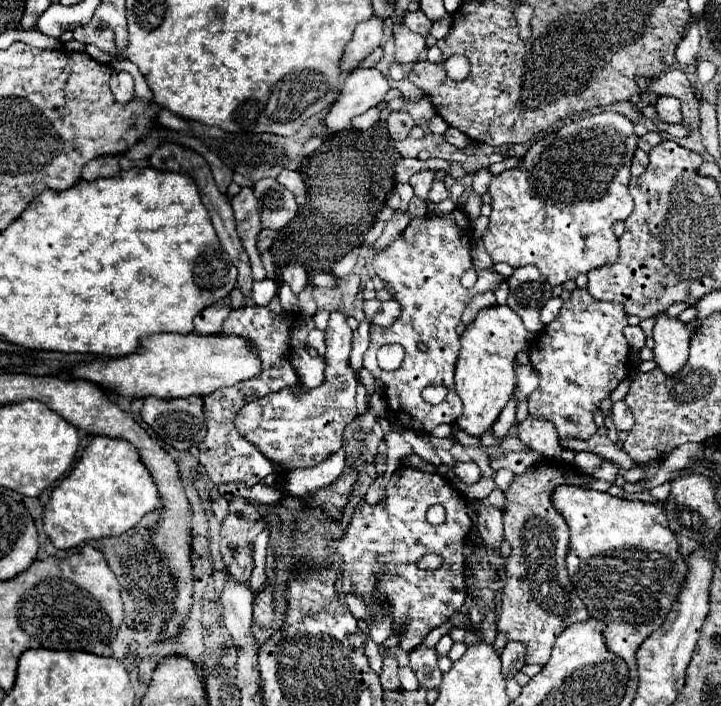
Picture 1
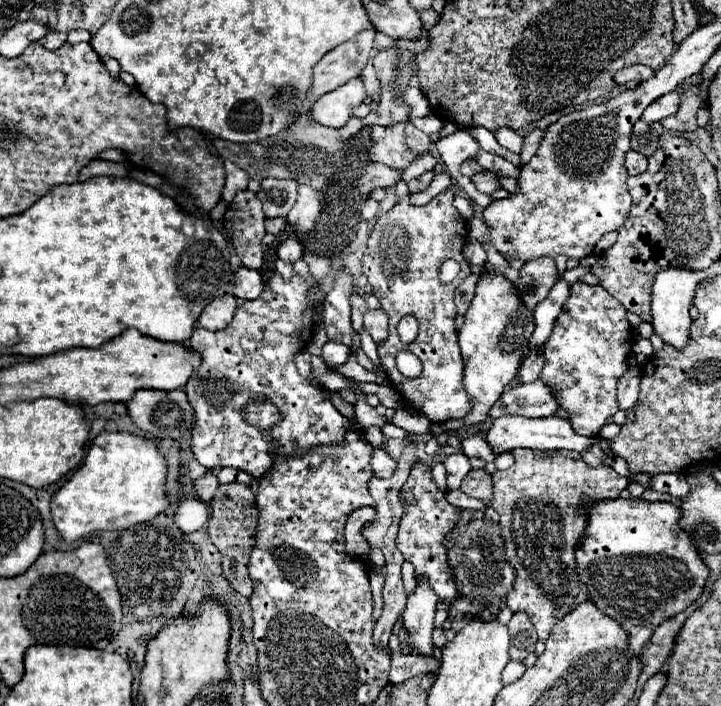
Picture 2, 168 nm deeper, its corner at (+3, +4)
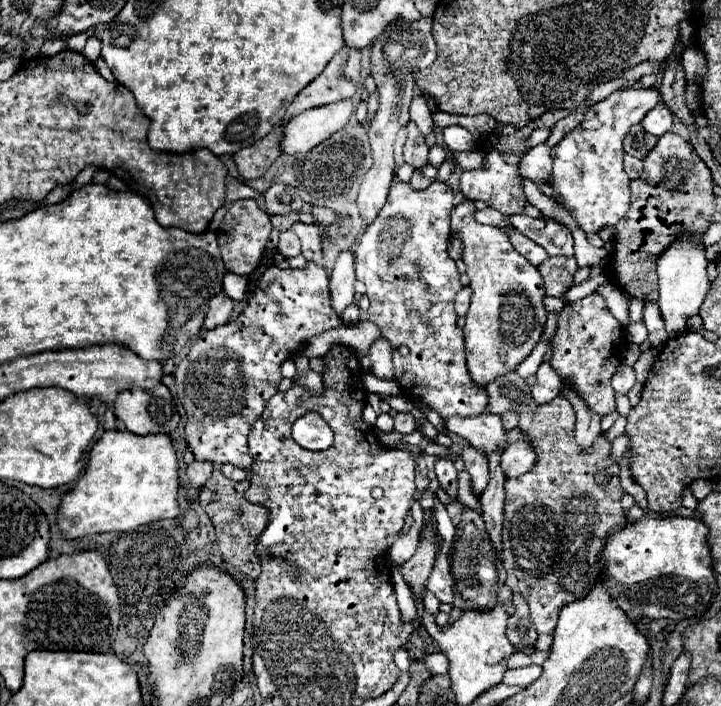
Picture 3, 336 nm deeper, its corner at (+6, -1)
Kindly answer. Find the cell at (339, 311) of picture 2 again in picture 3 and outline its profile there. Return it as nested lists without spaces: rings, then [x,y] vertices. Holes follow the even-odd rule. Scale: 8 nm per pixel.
[[[340,252],[330,274],[330,304],[338,316],[354,302],[354,282],[354,256],[352,252]]]

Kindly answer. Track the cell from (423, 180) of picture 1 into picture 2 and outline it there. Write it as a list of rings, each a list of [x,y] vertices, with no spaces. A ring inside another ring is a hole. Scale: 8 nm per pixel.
[[[423,153],[423,155],[419,155],[419,157],[403,171],[403,181],[411,181],[411,179],[419,177],[419,175],[423,175],[425,171],[431,171],[435,165],[437,165],[437,159],[435,159],[431,153]]]

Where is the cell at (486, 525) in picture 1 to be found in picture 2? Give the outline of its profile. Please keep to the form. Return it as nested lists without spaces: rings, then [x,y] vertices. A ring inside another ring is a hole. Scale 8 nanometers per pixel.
[[[471,469],[461,483],[461,491],[475,499],[491,499],[493,495],[491,475],[485,469]]]

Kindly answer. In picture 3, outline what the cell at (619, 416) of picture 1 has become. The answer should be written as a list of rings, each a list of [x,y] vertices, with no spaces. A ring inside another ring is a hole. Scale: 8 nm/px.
[[[620,364],[618,370],[616,370],[616,374],[612,376],[612,388],[614,388],[618,394],[628,394],[630,388],[634,386],[634,382],[636,382],[636,378],[634,378],[634,368]]]

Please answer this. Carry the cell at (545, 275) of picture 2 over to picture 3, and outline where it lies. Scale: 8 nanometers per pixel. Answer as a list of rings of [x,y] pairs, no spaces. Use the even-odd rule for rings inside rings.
[[[554,256],[538,264],[538,272],[544,278],[546,296],[562,296],[574,284],[576,270],[576,260],[568,256]]]

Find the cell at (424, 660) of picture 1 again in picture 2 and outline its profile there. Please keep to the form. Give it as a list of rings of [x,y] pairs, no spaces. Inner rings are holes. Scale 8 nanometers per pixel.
[[[415,575],[417,587],[407,599],[407,607],[403,611],[403,625],[409,631],[409,643],[411,647],[421,655],[433,655],[433,617],[435,617],[435,605],[437,595],[427,583],[425,577]]]

